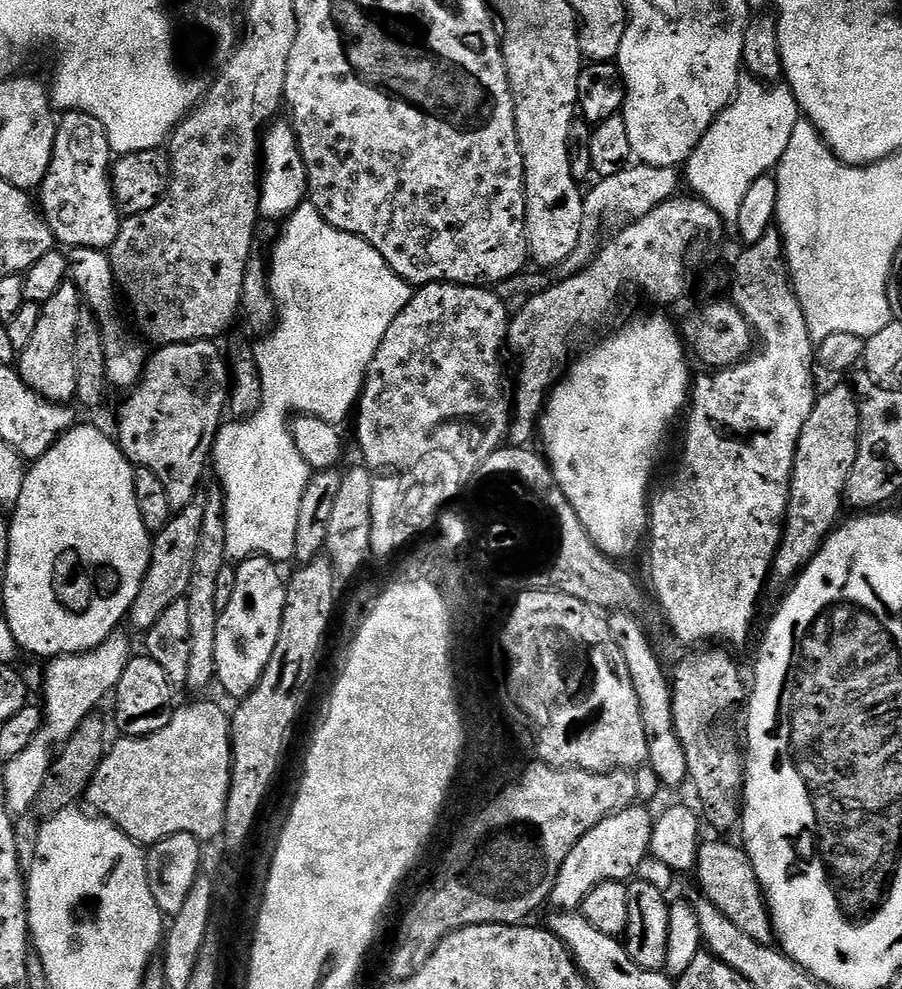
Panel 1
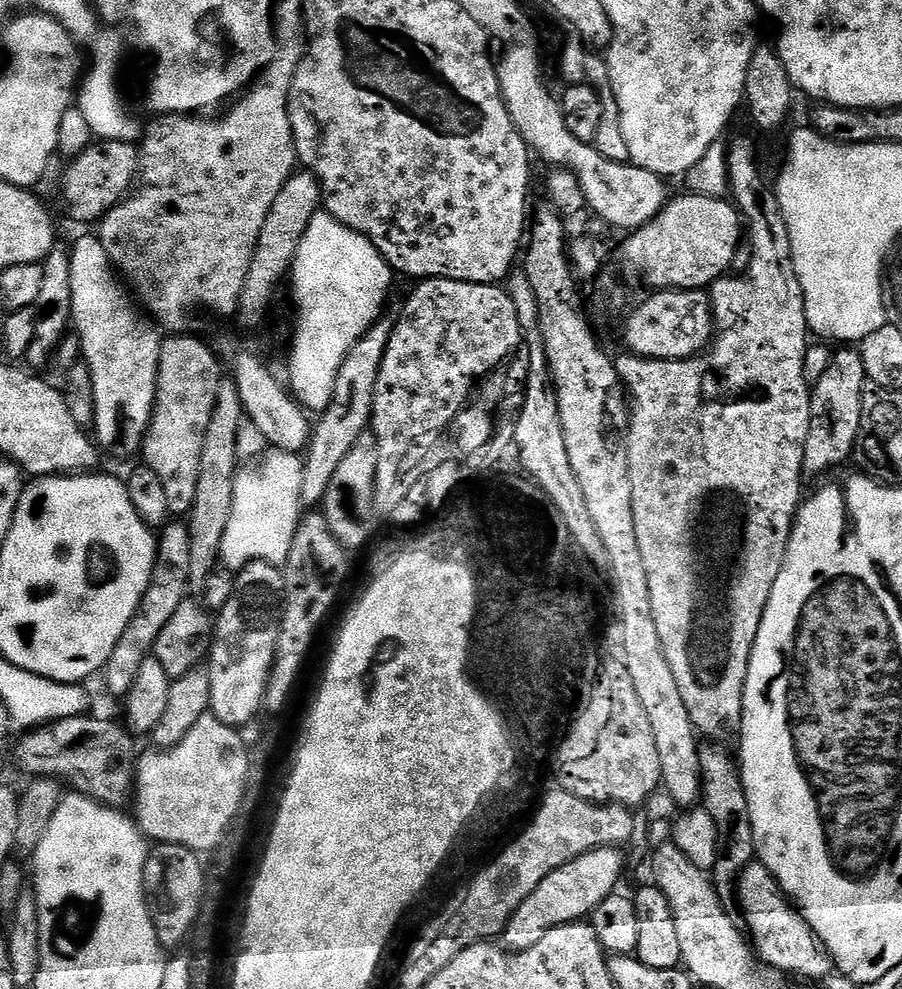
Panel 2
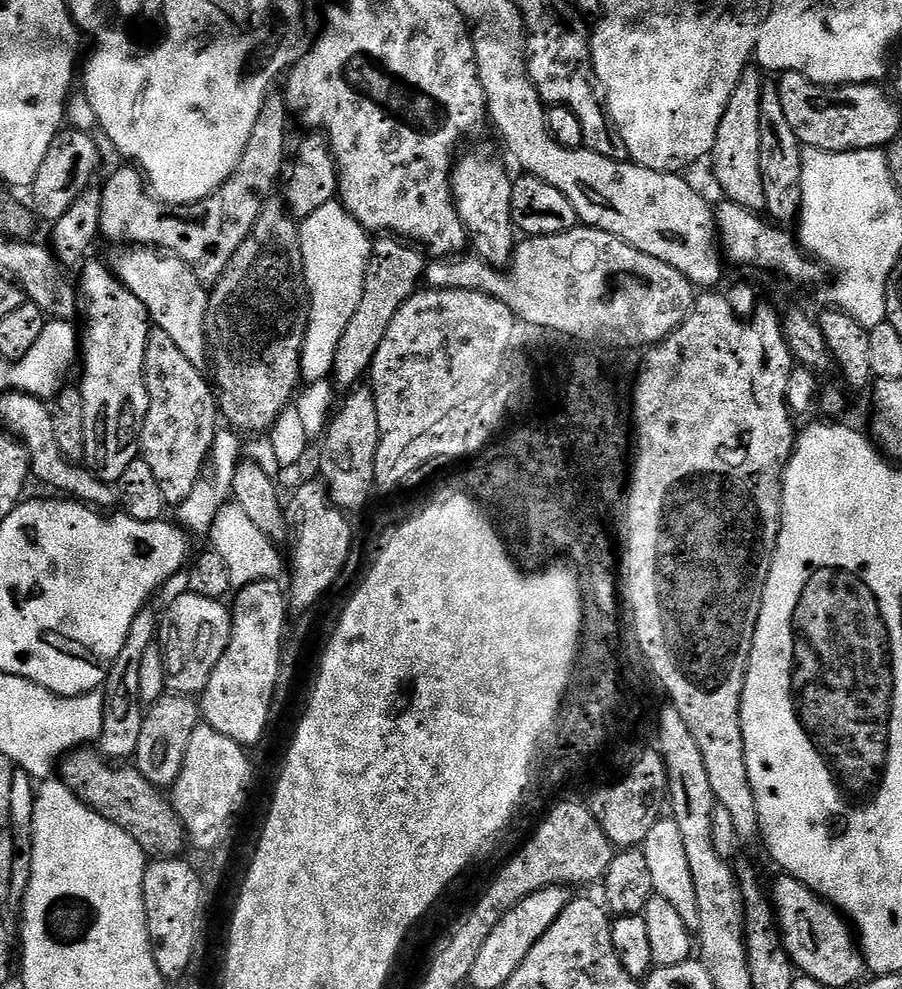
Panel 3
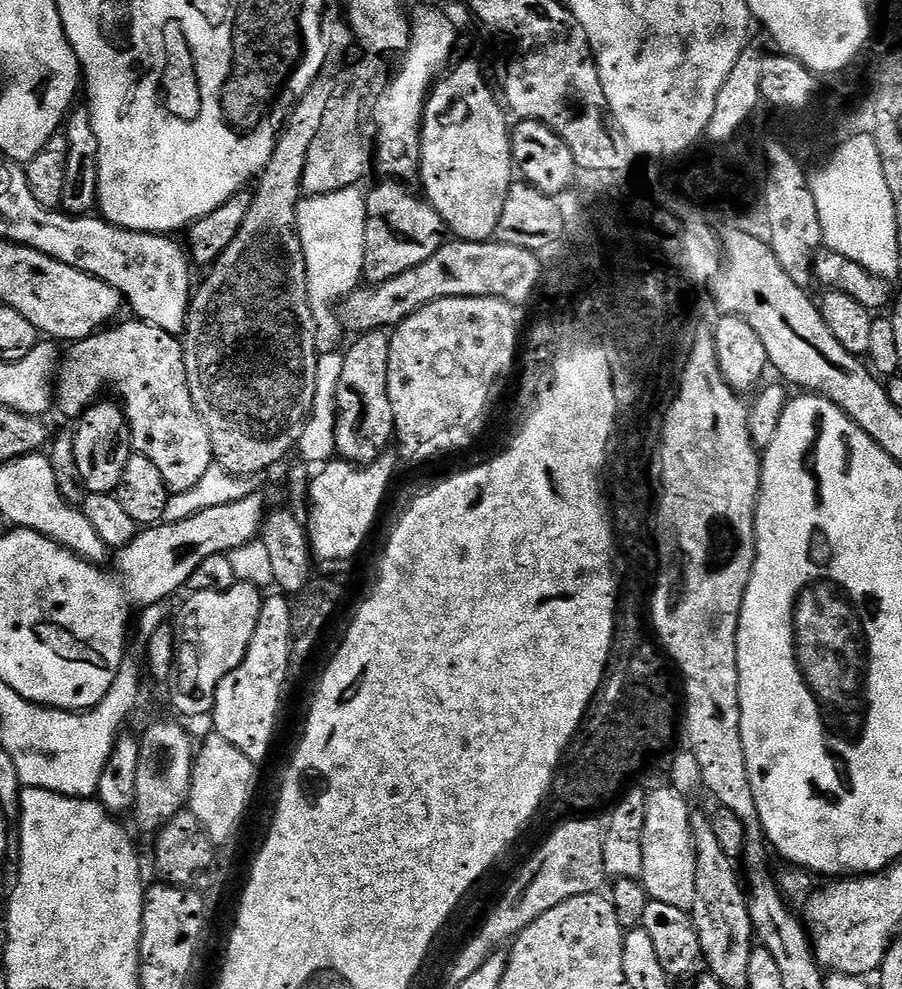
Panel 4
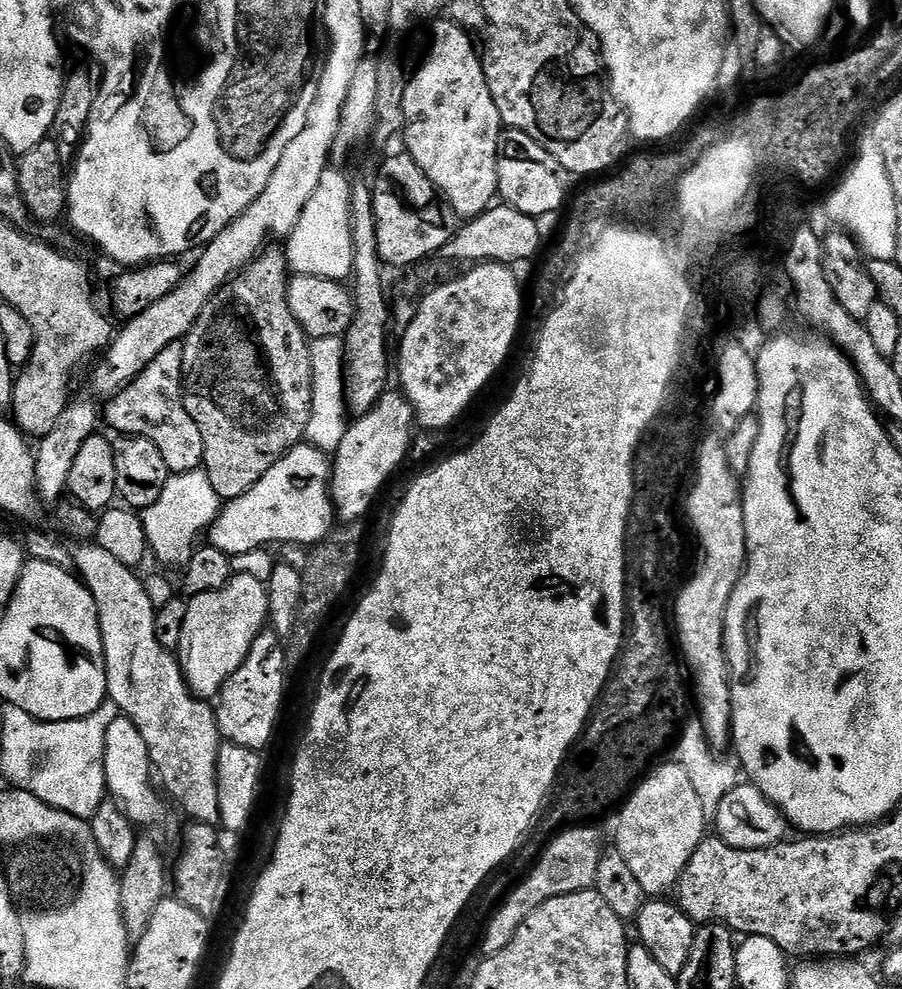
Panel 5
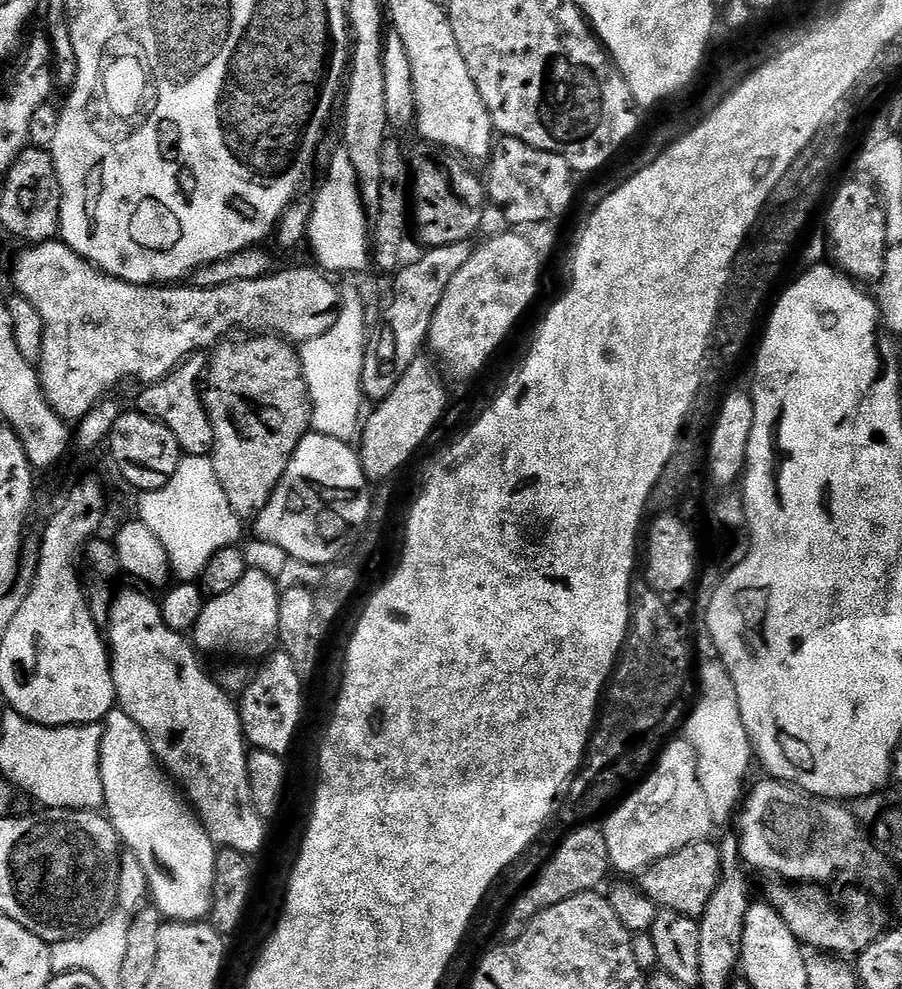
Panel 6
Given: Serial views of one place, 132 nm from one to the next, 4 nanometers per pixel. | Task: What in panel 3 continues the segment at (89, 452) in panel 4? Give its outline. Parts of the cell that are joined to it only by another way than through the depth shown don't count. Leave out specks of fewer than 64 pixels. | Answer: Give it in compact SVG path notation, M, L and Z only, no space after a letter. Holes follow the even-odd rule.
M88 260L81 270L78 294L85 328L81 343L85 416L83 463L97 478L115 485L122 474L126 474L126 466L141 455L140 435L148 417L146 367L152 326L145 306L117 280L109 267Z

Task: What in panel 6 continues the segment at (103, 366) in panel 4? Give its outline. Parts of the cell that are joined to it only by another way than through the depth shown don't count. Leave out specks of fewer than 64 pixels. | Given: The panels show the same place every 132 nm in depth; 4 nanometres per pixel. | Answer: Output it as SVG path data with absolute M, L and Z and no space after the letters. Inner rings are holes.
M195 352L157 384L141 387L140 397L134 404L135 411L168 427L170 434L178 438L184 456L208 456L214 446L214 426L210 422L207 410L204 409L201 389L196 389L196 383L199 380L201 383L202 377L207 373L208 361L209 357L204 352Z

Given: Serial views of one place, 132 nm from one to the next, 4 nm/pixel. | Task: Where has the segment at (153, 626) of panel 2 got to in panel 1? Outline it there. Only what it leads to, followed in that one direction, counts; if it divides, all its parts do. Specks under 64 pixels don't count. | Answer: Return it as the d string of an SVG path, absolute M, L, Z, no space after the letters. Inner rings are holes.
M207 491L197 492L196 497L186 506L186 510L175 513L166 530L155 533L152 536L152 553L146 574L142 578L142 586L138 590L138 598L134 598L132 608L129 610L126 620L130 625L147 633L149 628L174 606L174 602L185 599L188 595L190 577L194 571L194 558L198 554L198 541L202 535L202 517L206 514Z

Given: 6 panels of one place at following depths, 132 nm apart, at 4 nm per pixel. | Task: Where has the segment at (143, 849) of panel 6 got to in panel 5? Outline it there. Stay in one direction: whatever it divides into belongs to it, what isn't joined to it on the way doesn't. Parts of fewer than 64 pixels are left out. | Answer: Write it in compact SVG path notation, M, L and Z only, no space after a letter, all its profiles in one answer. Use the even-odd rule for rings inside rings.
M123 714L117 715L116 720L110 722L110 730L106 730L104 783L107 791L132 819L133 824L156 824L163 818L164 804L160 801L161 793L154 783L154 769L152 760L148 757L146 741L143 740L142 734L138 734L138 726L134 726L134 722L130 722Z

